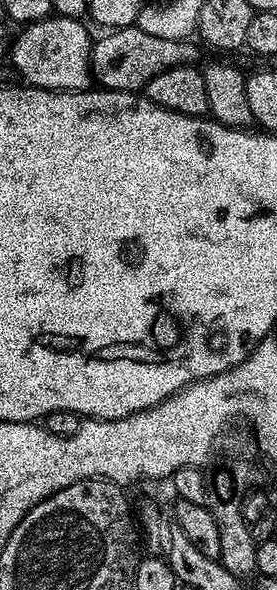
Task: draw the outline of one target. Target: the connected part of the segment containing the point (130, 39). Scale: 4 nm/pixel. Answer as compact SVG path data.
M138 25L111 29L102 39L90 47L90 72L99 87L108 90L145 91L146 85L160 72L177 66L197 63L198 50L193 41L160 40L160 36L148 36Z

